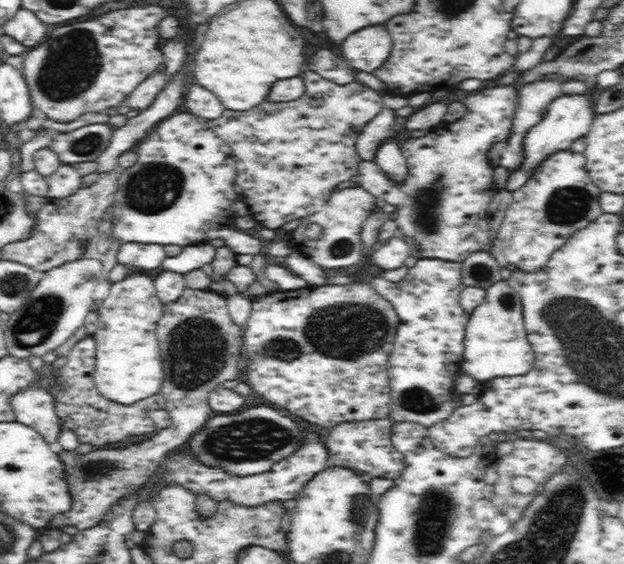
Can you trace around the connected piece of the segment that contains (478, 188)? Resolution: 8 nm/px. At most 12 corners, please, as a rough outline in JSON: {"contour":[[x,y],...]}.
{"contour":[[514,85],[464,99],[448,135],[402,147],[394,185],[374,161],[359,186],[394,205],[421,257],[488,245],[488,149],[513,132]]}

